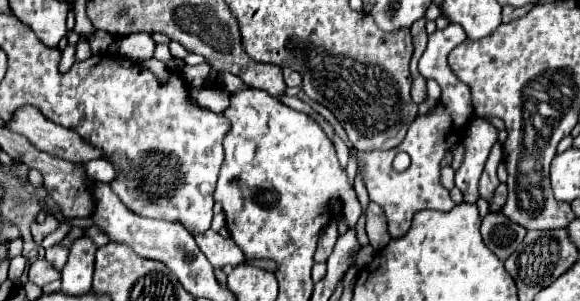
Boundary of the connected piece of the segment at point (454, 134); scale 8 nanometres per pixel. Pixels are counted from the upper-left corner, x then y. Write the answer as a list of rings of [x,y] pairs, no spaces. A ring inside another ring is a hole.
[[[449,24],[445,30],[435,30],[429,36],[427,50],[423,52],[419,60],[419,72],[425,78],[433,78],[441,86],[441,100],[437,108],[429,116],[417,116],[415,122],[409,126],[405,140],[393,148],[393,150],[375,150],[375,152],[359,152],[355,150],[357,158],[357,170],[363,176],[363,184],[369,192],[369,198],[377,202],[385,214],[387,214],[387,224],[389,224],[389,234],[391,238],[401,238],[407,234],[413,214],[419,210],[439,210],[439,212],[449,212],[454,207],[449,191],[441,184],[441,160],[443,156],[463,140],[463,134],[467,130],[467,120],[473,114],[471,106],[471,90],[451,72],[447,64],[447,56],[451,48],[459,46],[465,42],[467,34],[459,24]],[[397,152],[407,152],[411,156],[411,166],[405,172],[395,172],[391,162]]]

